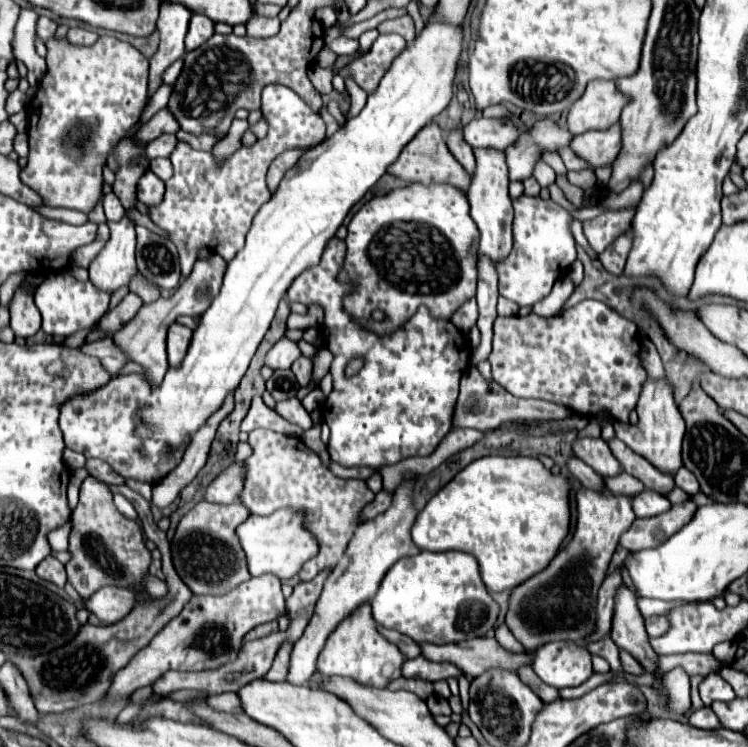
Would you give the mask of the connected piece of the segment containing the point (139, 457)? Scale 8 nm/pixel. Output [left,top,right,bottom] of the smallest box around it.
[59,373,189,485]

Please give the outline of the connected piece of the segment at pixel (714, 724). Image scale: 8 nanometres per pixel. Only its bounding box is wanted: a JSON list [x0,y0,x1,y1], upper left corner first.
[689,707,721,729]

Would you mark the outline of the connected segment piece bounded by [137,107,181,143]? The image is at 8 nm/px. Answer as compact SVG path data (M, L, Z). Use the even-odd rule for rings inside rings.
M165 107L161 111L157 111L139 131L137 131L137 139L143 143L153 141L155 137L163 135L163 133L177 133L181 127L177 123L177 119L171 115L171 111Z

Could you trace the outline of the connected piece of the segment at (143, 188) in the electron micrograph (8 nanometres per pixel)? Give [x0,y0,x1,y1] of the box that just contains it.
[137,171,165,207]

